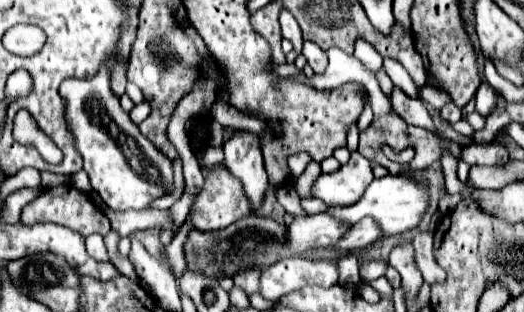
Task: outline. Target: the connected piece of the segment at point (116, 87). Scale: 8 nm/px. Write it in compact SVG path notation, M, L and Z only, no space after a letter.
M117 63L117 65L113 67L113 75L111 75L111 89L113 89L113 93L123 95L123 93L125 93L125 83L127 83L125 63Z

